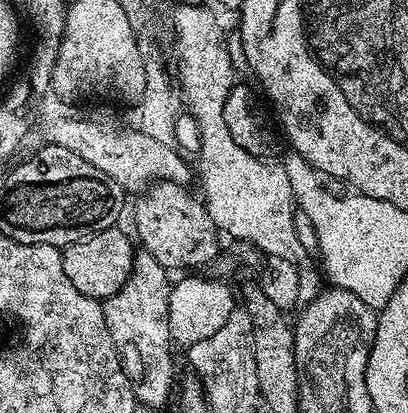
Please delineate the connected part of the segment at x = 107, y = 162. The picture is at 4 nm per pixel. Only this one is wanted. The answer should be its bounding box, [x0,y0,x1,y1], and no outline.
[46,121,192,194]

